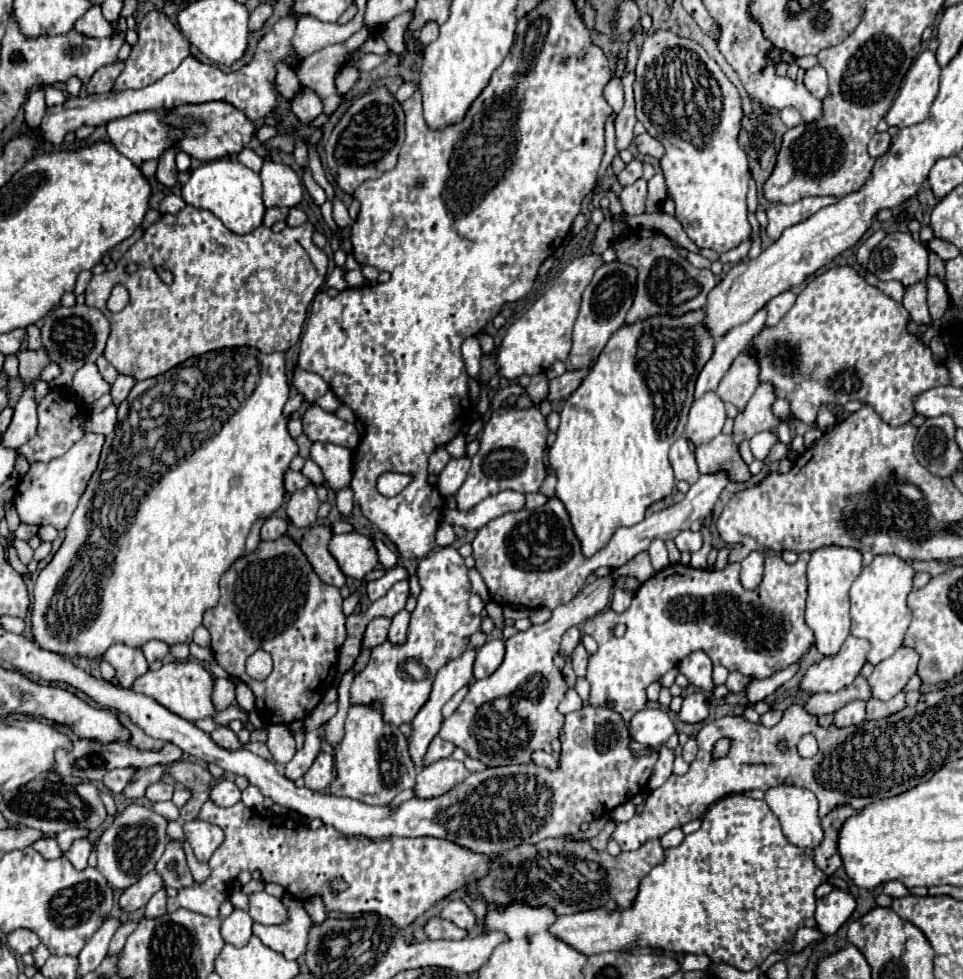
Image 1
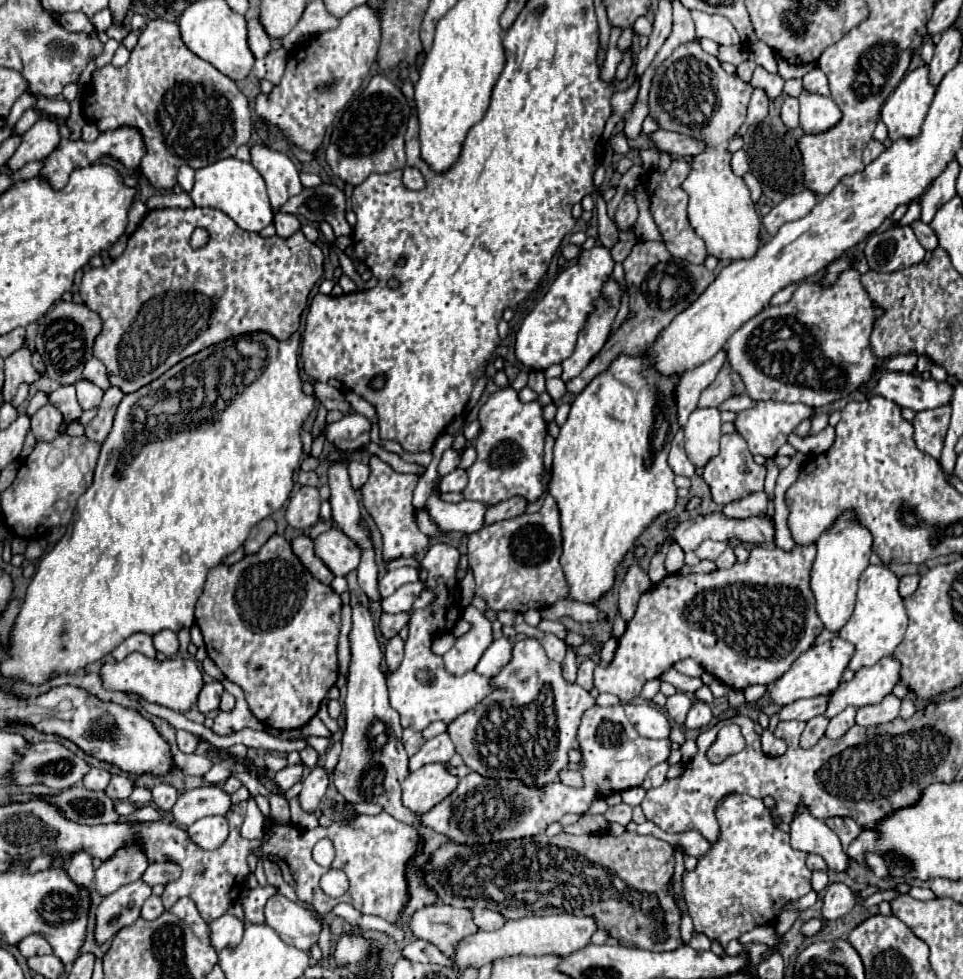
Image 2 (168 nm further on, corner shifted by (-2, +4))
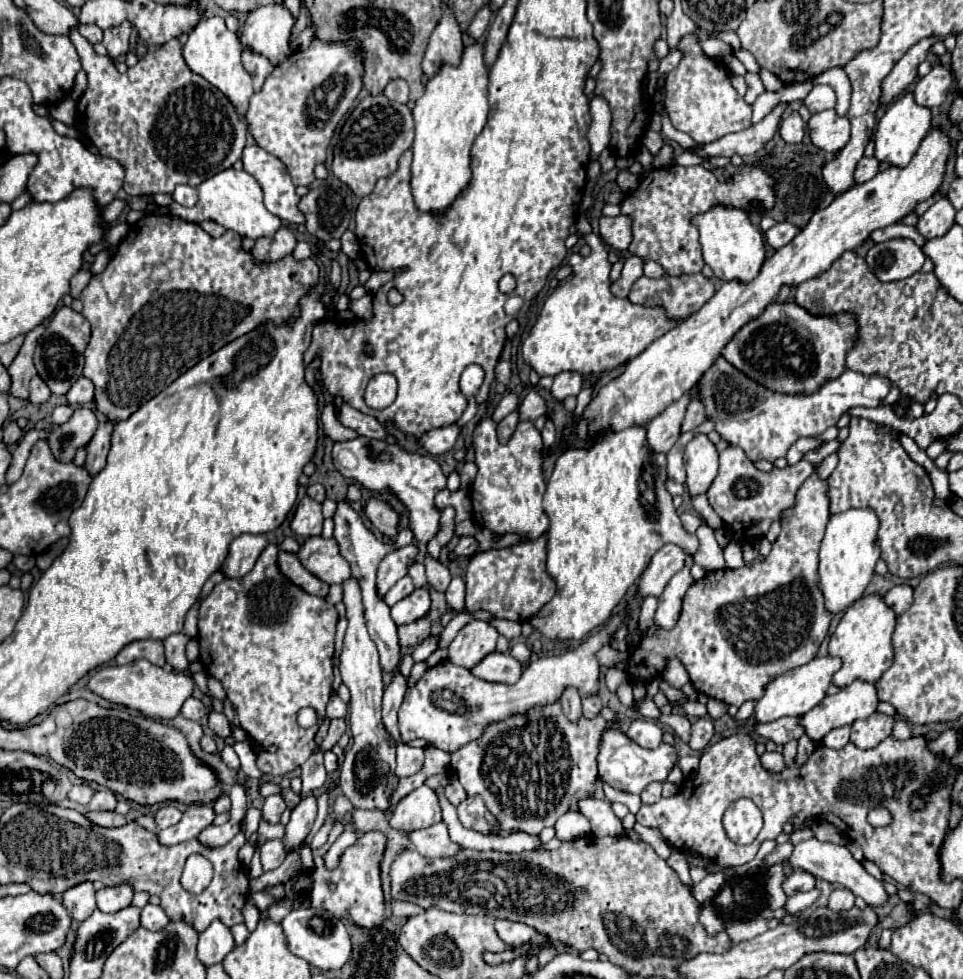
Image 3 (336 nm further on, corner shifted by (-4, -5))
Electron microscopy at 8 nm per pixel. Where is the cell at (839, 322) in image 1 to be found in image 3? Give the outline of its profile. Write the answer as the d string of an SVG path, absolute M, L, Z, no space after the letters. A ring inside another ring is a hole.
M797 302L785 304L769 304L765 312L745 324L735 338L723 348L723 358L729 360L739 372L745 372L757 384L765 384L765 388L773 388L773 392L817 392L825 380L833 380L833 376L841 376L845 372L845 356L849 348L857 342L857 318L851 312L837 312L833 316L813 316L805 312Z

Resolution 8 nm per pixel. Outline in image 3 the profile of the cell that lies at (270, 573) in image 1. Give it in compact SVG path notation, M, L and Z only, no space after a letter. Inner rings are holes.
M267 544L249 574L243 578L225 578L203 598L199 606L199 660L205 672L223 684L241 728L259 746L279 746L275 754L269 754L269 762L257 762L259 770L271 776L285 776L299 768L315 748L315 734L325 718L325 706L333 690L333 642L339 614L325 598L305 592L283 576L281 568L277 568L277 554L279 546ZM305 706L317 712L317 724L311 728L297 724L297 714Z

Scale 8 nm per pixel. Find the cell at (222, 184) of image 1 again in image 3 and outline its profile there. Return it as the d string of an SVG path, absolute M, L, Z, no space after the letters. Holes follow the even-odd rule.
M227 168L211 178L207 178L205 182L201 182L197 186L199 192L199 200L193 208L183 208L179 204L171 204L169 210L171 214L187 220L187 222L201 222L201 220L213 220L225 228L231 228L235 232L239 232L241 236L247 238L265 238L265 236L273 236L279 226L281 220L277 216L273 216L265 204L263 204L263 192L261 186L257 184L257 180L253 176L249 176L245 170L235 170L235 168Z

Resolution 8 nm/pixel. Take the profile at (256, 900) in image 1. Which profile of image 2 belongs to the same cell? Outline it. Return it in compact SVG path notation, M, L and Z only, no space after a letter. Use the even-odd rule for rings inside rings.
M279 893L267 901L265 917L267 925L273 927L287 945L293 945L301 951L309 951L309 947L317 943L323 929L323 923L315 917L313 909L289 901Z

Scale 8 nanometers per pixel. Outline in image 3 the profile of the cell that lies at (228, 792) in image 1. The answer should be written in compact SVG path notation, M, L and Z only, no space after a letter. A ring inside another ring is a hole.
M189 804L183 812L183 818L165 830L157 830L159 842L165 846L173 846L177 842L193 840L199 836L203 828L207 828L215 818L215 810L209 804Z

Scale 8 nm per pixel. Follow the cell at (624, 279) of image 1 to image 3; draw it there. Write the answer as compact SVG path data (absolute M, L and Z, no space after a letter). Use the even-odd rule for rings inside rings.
M561 372L555 376L551 394L555 400L563 400L565 396L577 396L581 390L581 382L583 382L583 374L579 372Z

